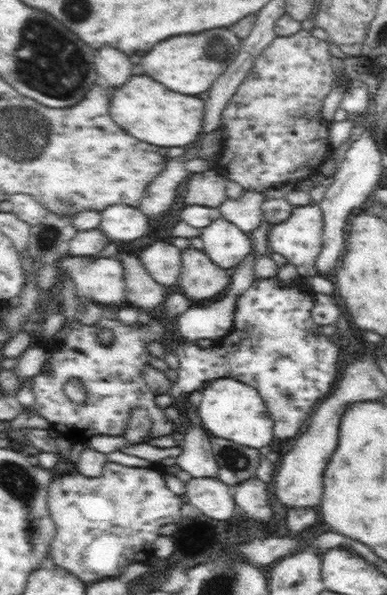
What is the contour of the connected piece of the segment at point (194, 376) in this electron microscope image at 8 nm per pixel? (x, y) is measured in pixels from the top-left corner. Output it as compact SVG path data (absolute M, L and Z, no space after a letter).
M277 276L271 278L255 278L253 284L248 287L241 296L238 296L235 302L235 308L233 308L233 328L231 328L231 332L227 332L227 334L221 336L219 340L213 341L213 344L208 347L202 347L199 345L198 341L189 342L188 340L185 340L179 343L175 350L179 364L177 370L179 376L177 382L175 382L172 388L168 390L169 396L174 399L177 398L181 392L192 393L199 391L202 388L201 384L206 381L213 381L221 378L233 378L256 388L257 392L261 395L261 398L264 399L265 405L268 406L269 416L271 417L271 420L273 420L273 432L276 440L277 438L293 438L293 436L300 434L308 424L307 418L309 418L311 406L315 406L321 398L325 398L325 396L327 396L325 392L331 392L331 386L333 386L335 380L337 380L337 362L339 362L340 353L340 345L337 338L329 337L324 333L321 333L320 328L322 326L317 324L311 316L311 309L314 305L314 294L315 292L311 288L311 285L307 282L281 285Z

